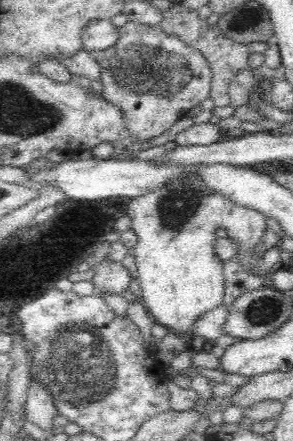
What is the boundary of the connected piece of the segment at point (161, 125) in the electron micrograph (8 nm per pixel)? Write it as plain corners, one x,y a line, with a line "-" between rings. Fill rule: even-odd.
129,21
127,24
123,24
122,28
119,26
118,32
119,40
117,40
115,44
111,46
111,48
107,48
107,50
103,51
103,57
101,58
101,61
98,62
101,72
100,82
103,83
103,97
105,97
106,100
113,101
115,105
118,105
123,112
126,113
127,127
130,128
131,135
134,136
135,142
147,142
147,140
159,137
164,132
169,130
175,124
175,122
186,116
189,108
193,108
193,106
197,106
209,98
213,74
207,60
205,59
205,56
203,56
203,54
197,48
194,48
193,45
185,44
185,42
182,42
178,37
167,35
158,27
140,25
139,23

